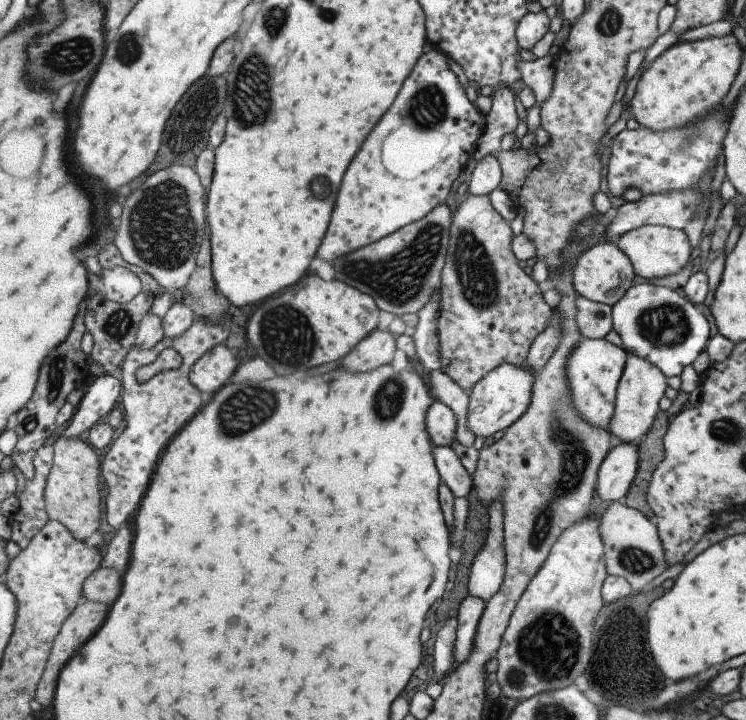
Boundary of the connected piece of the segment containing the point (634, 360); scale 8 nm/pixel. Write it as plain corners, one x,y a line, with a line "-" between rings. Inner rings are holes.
631,353
626,354
620,379
617,383
614,411
608,430
621,443
635,443
647,432
657,414
659,398
666,393
666,376
648,360

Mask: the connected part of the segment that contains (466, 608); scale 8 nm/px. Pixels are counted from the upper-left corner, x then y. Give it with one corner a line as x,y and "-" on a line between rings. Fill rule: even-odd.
469,596
462,602
457,616
458,635
455,647
457,663
462,663
473,654
474,642
485,610
486,602
479,597

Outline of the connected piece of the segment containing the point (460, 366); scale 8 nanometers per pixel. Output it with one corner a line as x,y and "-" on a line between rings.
470,194
459,202
453,218
447,266
442,272
442,285
439,288
441,369
471,394
475,385
498,366
505,363
517,366
526,364
535,339
548,327
553,309
543,298
544,287
519,266
519,259
512,247
514,229
495,210
488,195

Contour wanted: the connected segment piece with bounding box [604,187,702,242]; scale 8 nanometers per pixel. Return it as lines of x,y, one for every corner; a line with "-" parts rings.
696,188
686,191
669,191
665,193
651,193
643,195
639,200
631,201
619,206
610,224
606,226
605,239
607,242
618,238
624,232
643,225
666,226
674,229
685,228
695,216
695,208
701,200
702,194

